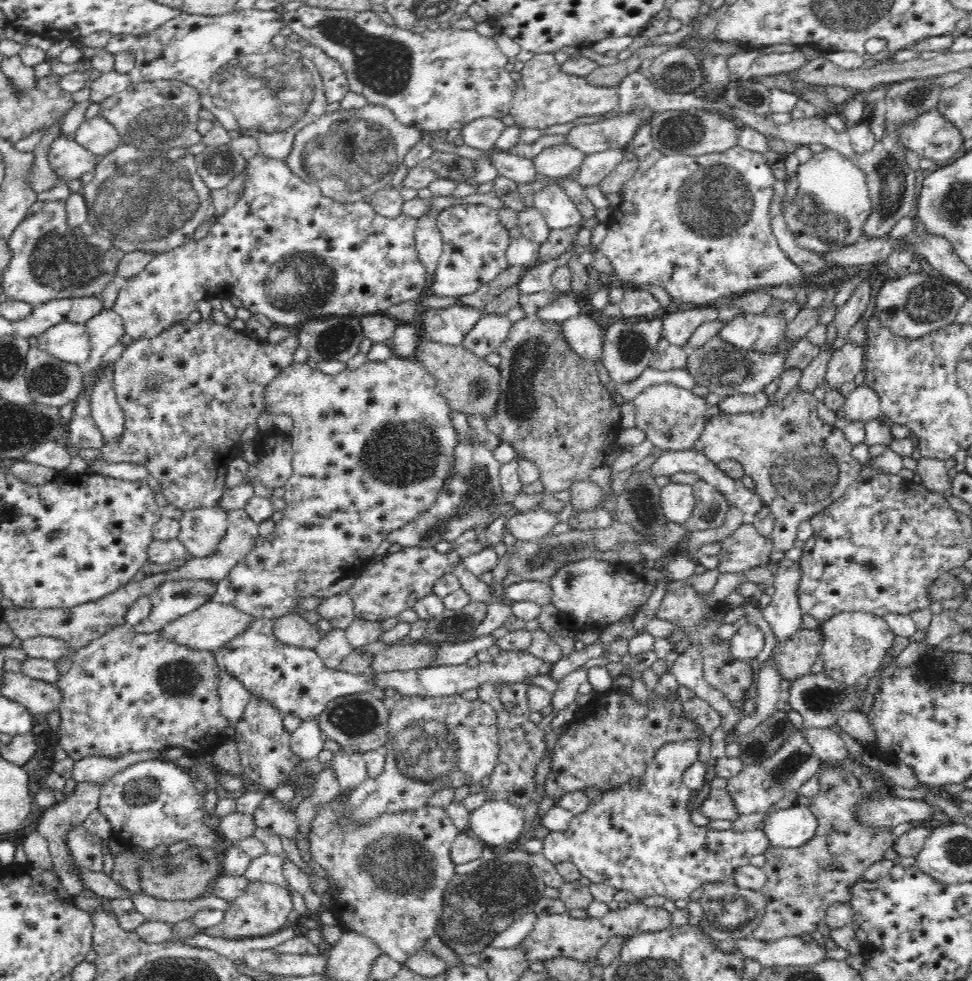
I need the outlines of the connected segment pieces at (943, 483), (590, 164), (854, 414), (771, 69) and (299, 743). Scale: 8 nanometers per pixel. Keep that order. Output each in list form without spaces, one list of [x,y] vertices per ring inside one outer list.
[[[921,457],[917,461],[916,474],[922,478],[924,488],[936,494],[951,494],[951,482],[948,470],[944,465],[945,460],[940,460],[932,457]]]
[[[624,149],[605,150],[585,156],[578,168],[578,176],[575,181],[582,186],[584,191],[586,188],[598,186],[621,161],[623,152]]]
[[[856,386],[845,398],[843,404],[845,417],[858,422],[876,418],[881,403],[877,396],[868,386]]]
[[[772,52],[758,55],[751,64],[751,79],[762,79],[774,74],[794,72],[808,59],[804,54],[798,52]]]
[[[317,718],[303,720],[300,727],[291,733],[291,750],[303,760],[318,759],[324,743],[324,733]]]

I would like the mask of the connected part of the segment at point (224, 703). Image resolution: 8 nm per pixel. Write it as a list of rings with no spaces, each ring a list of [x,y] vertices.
[[[224,668],[219,671],[219,697],[220,710],[229,719],[229,727],[236,725],[249,699],[250,691],[236,678],[236,675],[228,673]]]

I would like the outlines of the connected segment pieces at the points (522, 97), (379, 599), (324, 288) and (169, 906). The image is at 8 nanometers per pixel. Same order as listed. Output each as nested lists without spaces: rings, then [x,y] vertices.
[[[554,52],[535,54],[531,60],[525,63],[519,72],[520,78],[515,80],[516,90],[513,92],[512,100],[509,102],[509,114],[514,118],[515,124],[522,128],[545,129],[556,124],[571,122],[581,116],[612,115],[619,106],[618,85],[609,87],[594,86],[585,77],[566,73],[554,59]]]
[[[405,546],[373,564],[369,563],[353,576],[347,588],[355,615],[379,623],[397,617],[402,611],[413,608],[427,594],[433,594],[436,581],[446,573],[452,573],[461,561],[461,556],[454,550],[441,554],[434,547]]]
[[[258,154],[248,161],[245,168],[246,179],[244,180],[244,191],[241,193],[237,203],[216,218],[208,234],[200,240],[190,238],[183,246],[165,253],[156,253],[156,256],[148,262],[148,266],[128,278],[124,287],[120,288],[118,298],[114,302],[113,310],[123,319],[125,332],[133,339],[152,338],[160,331],[165,331],[174,324],[186,321],[188,316],[197,310],[197,304],[210,297],[217,296],[225,299],[226,295],[235,296],[242,301],[243,307],[254,314],[263,314],[275,326],[284,326],[295,330],[300,324],[326,318],[328,315],[350,316],[362,318],[367,315],[383,314],[390,306],[408,302],[408,300],[419,300],[427,292],[427,271],[425,265],[419,260],[419,252],[415,244],[416,219],[402,214],[395,217],[385,217],[378,214],[371,203],[364,201],[343,203],[336,202],[333,198],[324,196],[321,188],[316,184],[306,182],[291,171],[291,168],[284,162],[278,162]]]
[[[142,890],[130,896],[134,909],[144,915],[144,920],[167,922],[171,926],[178,921],[188,919],[200,909],[224,910],[229,901],[217,896],[204,894],[193,899],[161,899],[144,893]]]

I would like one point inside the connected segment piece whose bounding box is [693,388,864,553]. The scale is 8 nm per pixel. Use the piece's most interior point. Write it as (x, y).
(800, 464)

